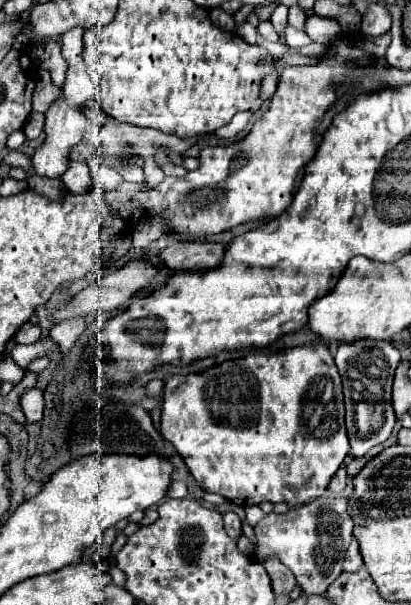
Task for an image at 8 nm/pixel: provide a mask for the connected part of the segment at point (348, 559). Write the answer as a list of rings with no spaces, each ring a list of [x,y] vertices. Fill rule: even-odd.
[[[353,537],[351,545],[349,545],[349,549],[347,549],[347,555],[345,555],[343,569],[345,569],[345,573],[349,573],[349,571],[353,573],[353,571],[357,571],[361,565],[363,565],[363,561],[361,561],[361,557],[359,557],[359,543],[357,543],[355,537]]]

